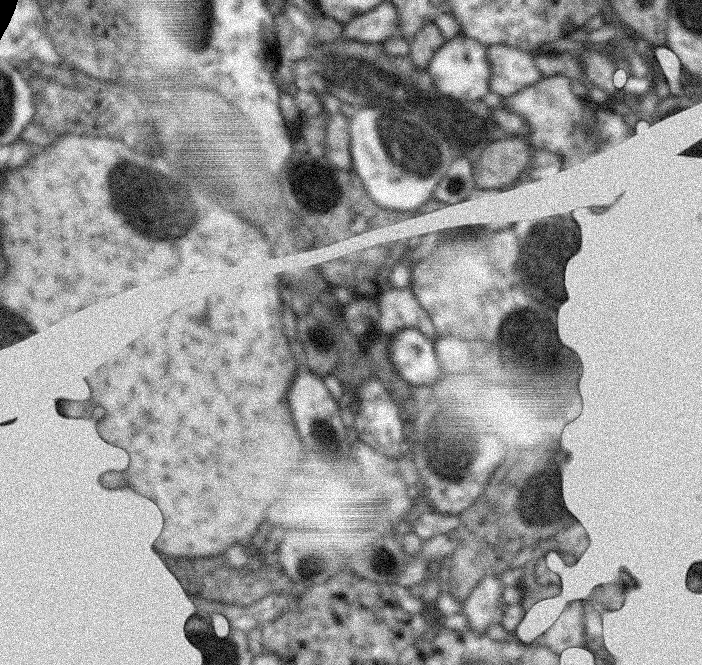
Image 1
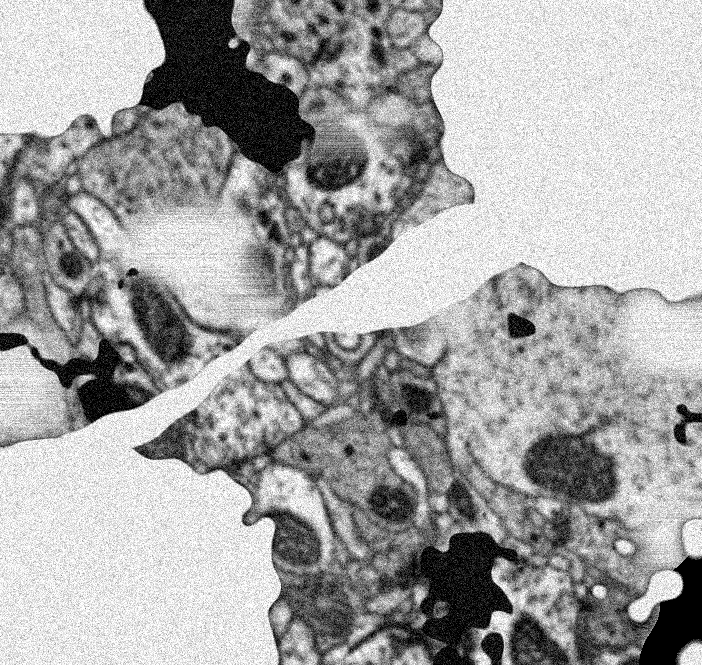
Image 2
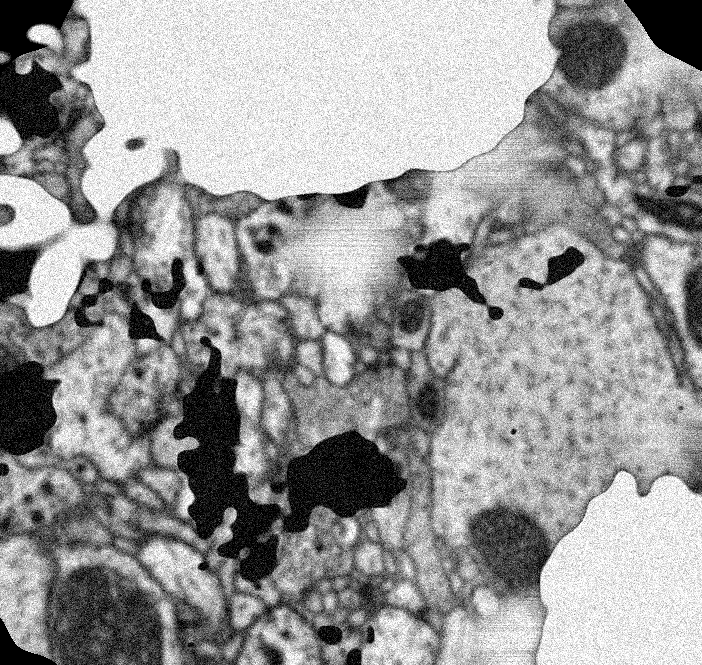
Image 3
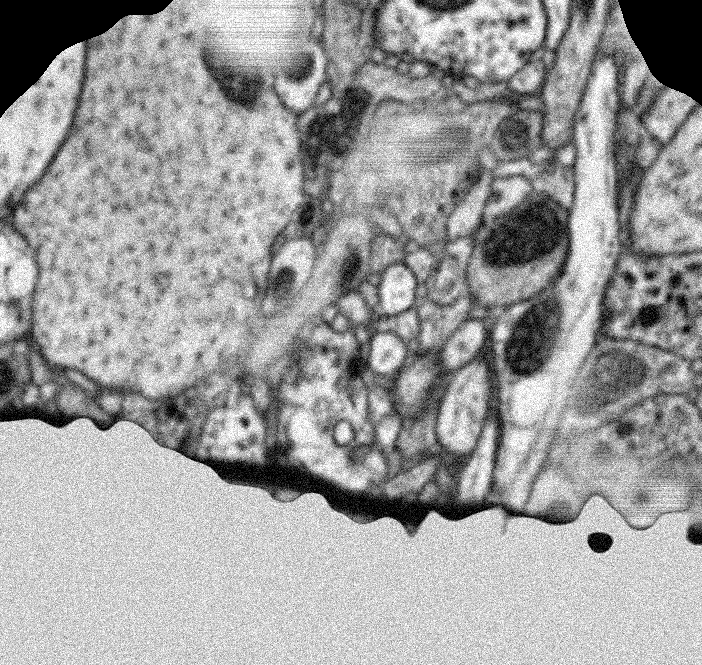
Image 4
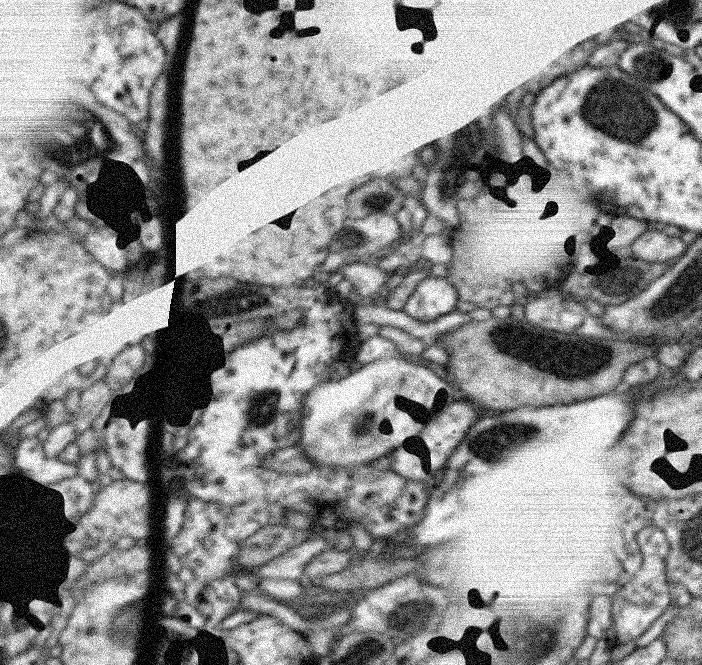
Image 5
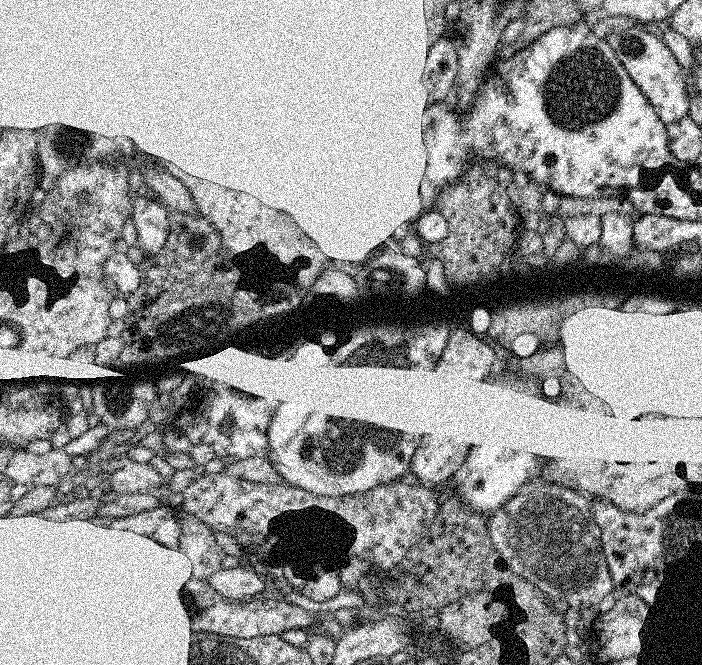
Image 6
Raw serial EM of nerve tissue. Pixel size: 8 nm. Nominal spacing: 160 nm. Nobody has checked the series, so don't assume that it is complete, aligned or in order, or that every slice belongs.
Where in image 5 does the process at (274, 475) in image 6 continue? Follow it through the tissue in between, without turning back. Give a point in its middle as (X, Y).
(290, 460)

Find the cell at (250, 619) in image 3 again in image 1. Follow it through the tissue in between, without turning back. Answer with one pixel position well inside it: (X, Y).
(376, 25)

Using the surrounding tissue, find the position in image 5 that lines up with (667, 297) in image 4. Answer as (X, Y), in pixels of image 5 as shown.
(645, 495)

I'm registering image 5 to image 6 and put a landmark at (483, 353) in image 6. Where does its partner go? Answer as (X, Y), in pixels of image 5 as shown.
(483, 415)

